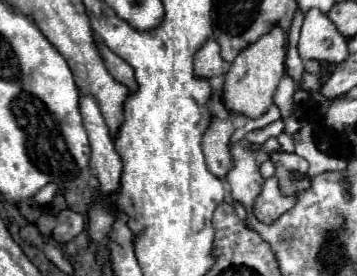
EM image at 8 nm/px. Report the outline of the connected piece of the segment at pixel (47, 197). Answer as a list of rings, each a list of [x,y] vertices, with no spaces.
[[[50,183],[50,185],[42,187],[42,189],[32,197],[32,201],[34,201],[34,203],[38,203],[40,207],[42,207],[42,205],[44,205],[44,207],[48,207],[56,193],[58,193],[58,185],[56,185],[56,183]]]

